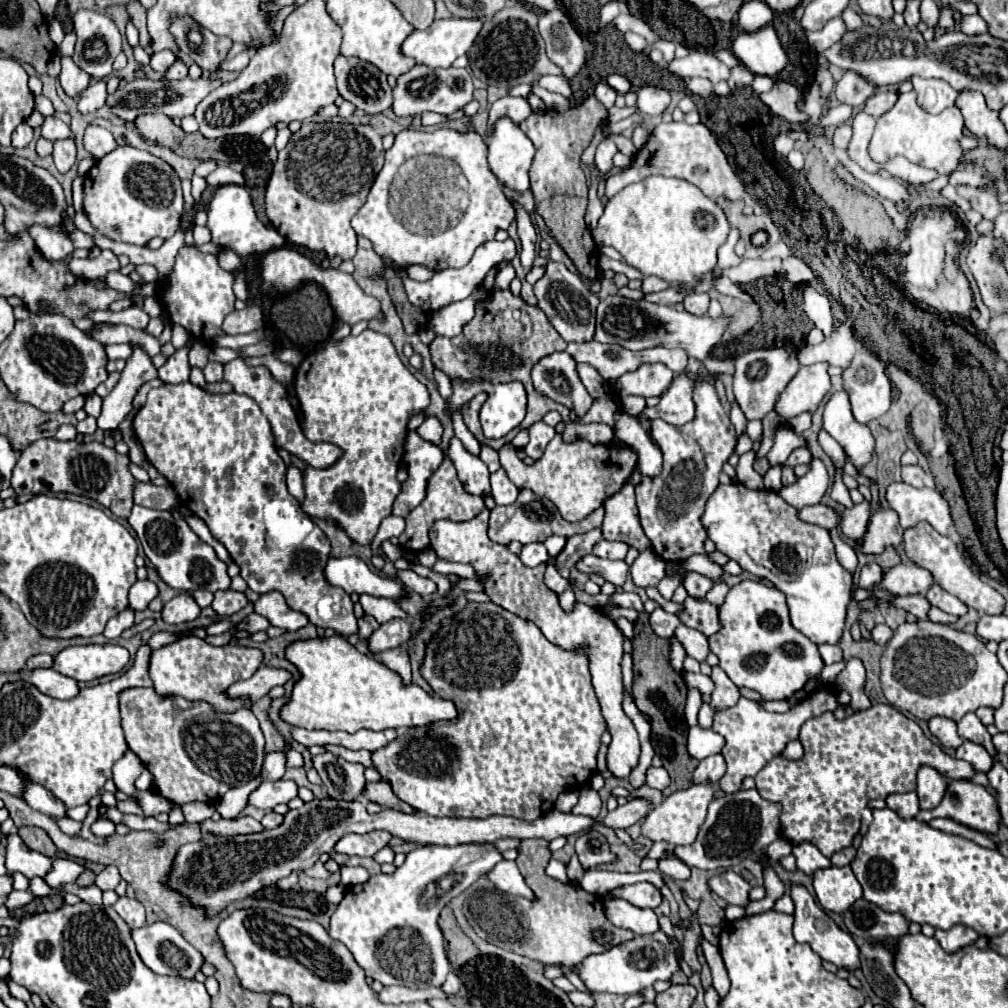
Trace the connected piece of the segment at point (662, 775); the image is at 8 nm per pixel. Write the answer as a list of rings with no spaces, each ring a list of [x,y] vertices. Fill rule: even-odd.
[[[650,767],[646,771],[646,785],[652,789],[664,791],[670,785],[670,777],[668,777],[666,769],[664,767]]]

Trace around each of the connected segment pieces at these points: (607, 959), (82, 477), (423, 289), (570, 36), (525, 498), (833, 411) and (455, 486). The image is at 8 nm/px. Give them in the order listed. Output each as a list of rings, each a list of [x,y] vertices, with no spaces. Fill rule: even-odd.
[[[656,931],[652,935],[642,935],[618,947],[612,947],[608,953],[590,955],[578,967],[578,975],[592,993],[634,995],[646,987],[652,987],[656,981],[670,981],[672,975],[680,969],[678,953],[682,953],[682,943],[676,937],[668,937],[664,931]]]
[[[54,437],[38,439],[22,451],[22,457],[16,463],[16,471],[12,475],[12,489],[18,497],[24,495],[56,495],[56,493],[74,493],[88,499],[98,501],[102,507],[108,507],[116,517],[126,519],[132,509],[132,495],[136,487],[136,479],[128,467],[128,455],[118,453],[116,449],[106,447],[100,441],[58,441]]]
[[[506,239],[506,241],[502,241],[502,243],[498,243],[498,241],[488,241],[488,243],[484,243],[484,247],[478,247],[478,249],[476,249],[474,257],[470,259],[470,263],[468,263],[466,267],[438,271],[438,273],[436,273],[430,281],[426,281],[426,283],[420,283],[420,281],[410,279],[406,267],[394,267],[394,271],[400,275],[400,279],[402,279],[404,287],[406,287],[406,293],[408,293],[410,303],[416,305],[416,307],[420,307],[422,311],[430,313],[430,311],[438,311],[438,309],[442,309],[442,307],[446,307],[446,305],[450,305],[450,303],[454,303],[454,301],[462,301],[462,299],[466,299],[468,295],[472,295],[472,293],[482,285],[484,275],[488,273],[490,265],[496,265],[496,263],[506,261],[506,259],[514,259],[516,253],[518,253],[518,249],[516,249],[516,243],[514,243],[512,239]]]
[[[554,9],[540,15],[538,29],[542,39],[546,41],[548,59],[562,69],[564,77],[572,79],[574,75],[578,75],[586,65],[586,51],[582,37],[576,33],[566,13]]]
[[[520,489],[520,495],[516,499],[514,505],[510,507],[494,507],[490,511],[490,529],[488,529],[488,535],[492,541],[500,543],[500,545],[510,545],[512,541],[520,541],[522,545],[528,545],[528,543],[544,543],[550,535],[560,535],[560,537],[572,537],[572,535],[578,535],[578,533],[586,533],[586,531],[592,531],[596,527],[602,525],[602,517],[604,517],[604,509],[600,511],[594,511],[592,515],[588,515],[586,519],[582,519],[580,523],[570,523],[570,521],[564,521],[560,513],[556,513],[556,505],[550,501],[550,499],[544,499],[544,497],[538,497],[534,491],[528,491],[528,489]]]
[[[844,391],[834,393],[824,409],[824,429],[844,447],[850,463],[860,471],[874,455],[874,437],[868,425],[854,419]]]
[[[446,457],[444,463],[438,467],[436,473],[432,473],[432,477],[428,479],[426,485],[426,499],[410,511],[410,515],[406,517],[406,531],[398,537],[400,539],[400,547],[404,547],[410,553],[420,553],[424,549],[430,547],[430,539],[428,539],[428,531],[434,525],[434,521],[438,519],[450,519],[450,521],[470,521],[474,519],[480,511],[484,509],[484,501],[476,499],[474,495],[468,495],[464,491],[464,487],[460,487],[460,481],[456,477],[456,469],[452,465],[452,461]]]

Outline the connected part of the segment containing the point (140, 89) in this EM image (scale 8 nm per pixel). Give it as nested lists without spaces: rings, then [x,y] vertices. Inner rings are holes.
[[[202,73],[198,79],[192,79],[186,75],[184,79],[178,81],[150,81],[150,79],[140,79],[140,81],[128,81],[128,85],[112,95],[108,95],[108,107],[110,111],[120,117],[120,119],[130,119],[134,121],[138,115],[144,113],[164,113],[168,117],[190,117],[194,115],[198,103],[216,87],[220,87],[222,81],[216,75]]]

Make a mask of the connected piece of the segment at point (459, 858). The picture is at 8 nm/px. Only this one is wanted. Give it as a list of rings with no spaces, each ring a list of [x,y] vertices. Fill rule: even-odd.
[[[468,843],[456,847],[416,847],[408,853],[404,865],[398,867],[392,875],[372,875],[368,883],[346,889],[342,903],[332,915],[330,935],[342,941],[352,951],[356,963],[364,967],[368,977],[382,981],[384,985],[402,985],[410,989],[442,985],[450,971],[450,963],[444,949],[444,937],[438,927],[440,911],[452,897],[468,889],[474,881],[478,881],[482,875],[494,869],[494,865],[502,859],[502,851],[498,851],[490,843]]]

